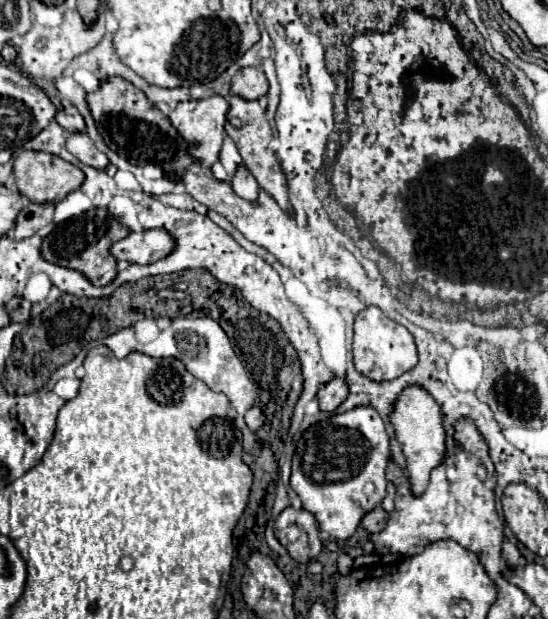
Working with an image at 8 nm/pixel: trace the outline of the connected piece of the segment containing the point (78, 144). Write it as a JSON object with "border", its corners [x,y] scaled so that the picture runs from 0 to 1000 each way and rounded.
{"border":[[[133,213],[122,220],[122,242],[144,255],[151,265],[162,265],[170,271],[192,271],[199,265],[195,252],[173,239],[166,223],[155,213]]]}

